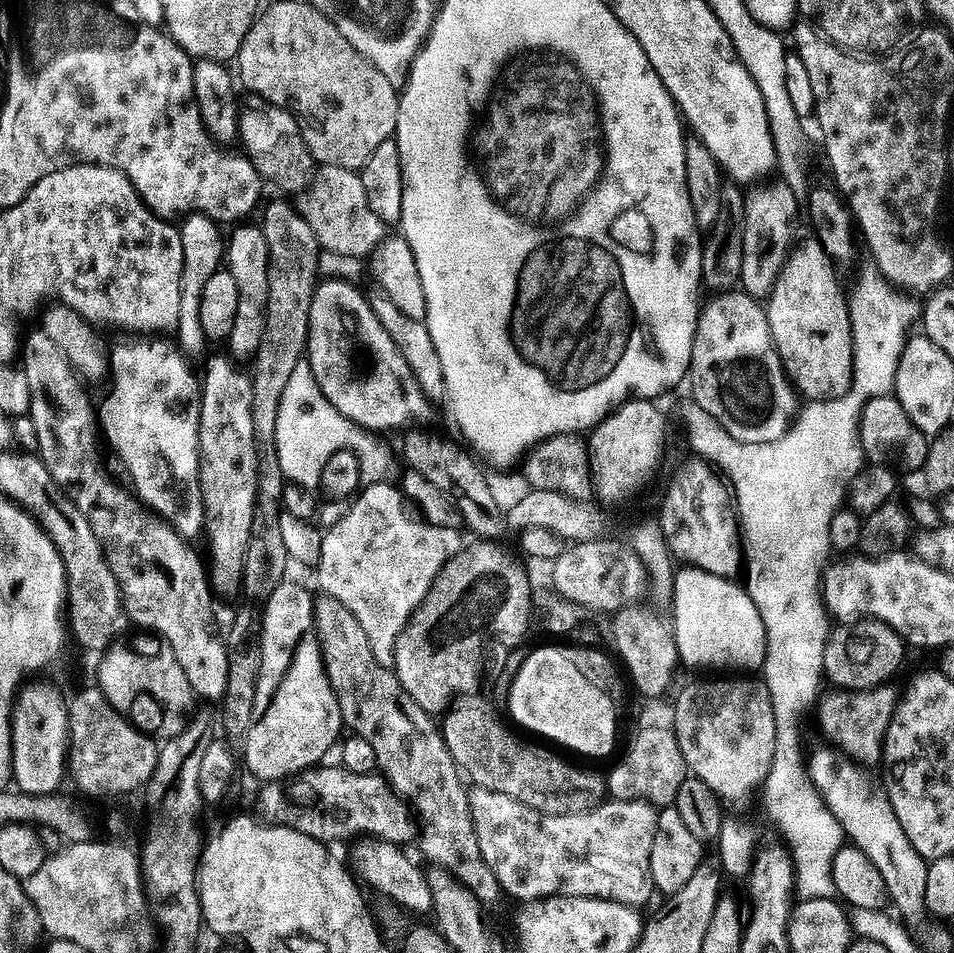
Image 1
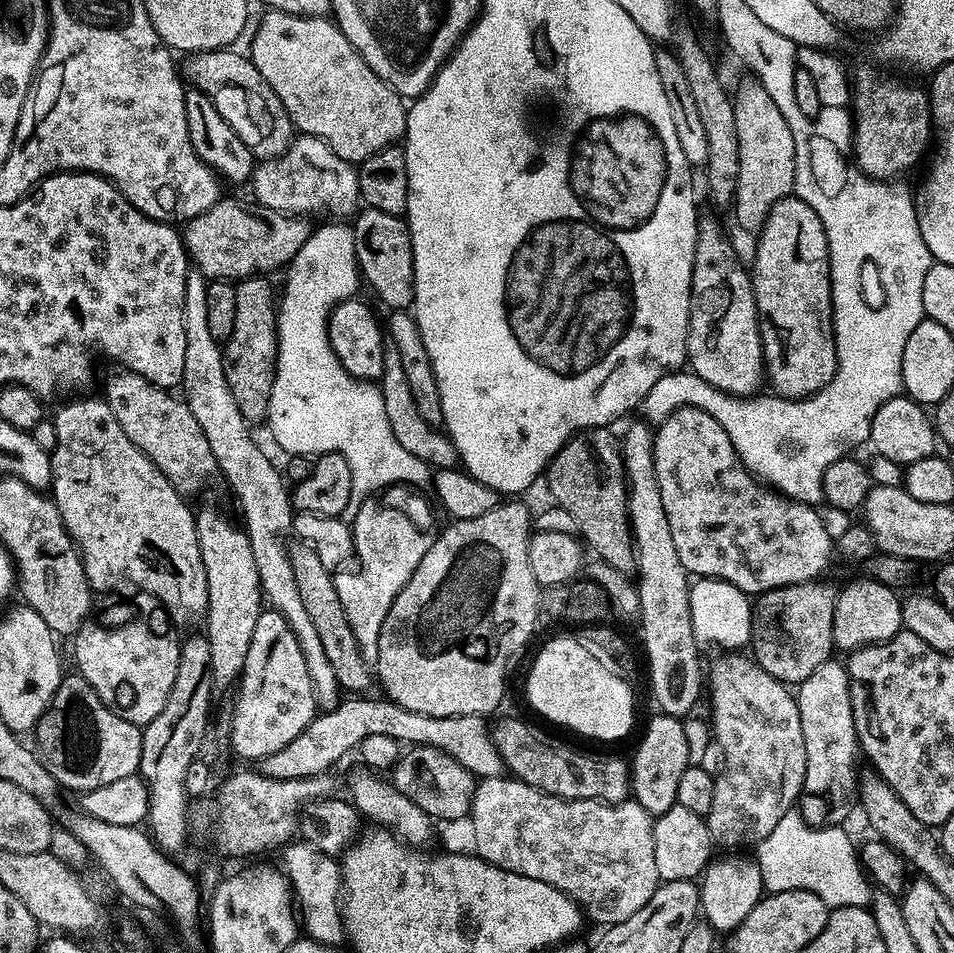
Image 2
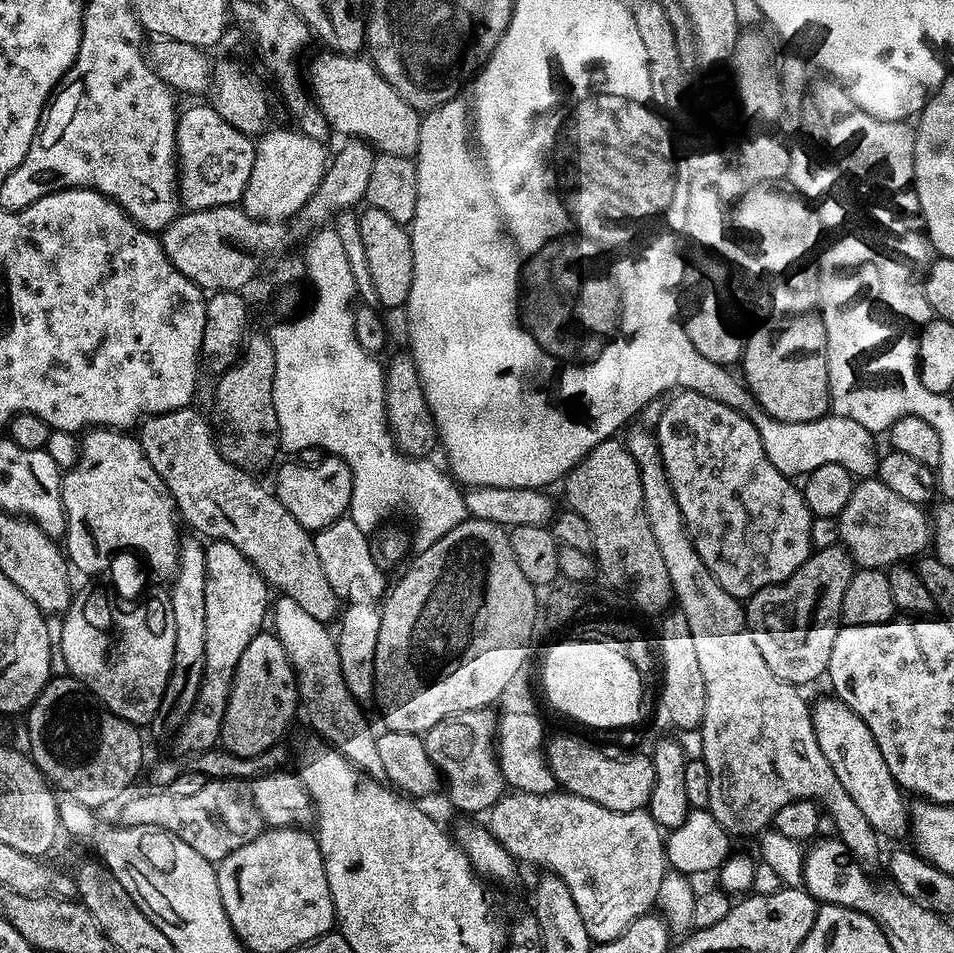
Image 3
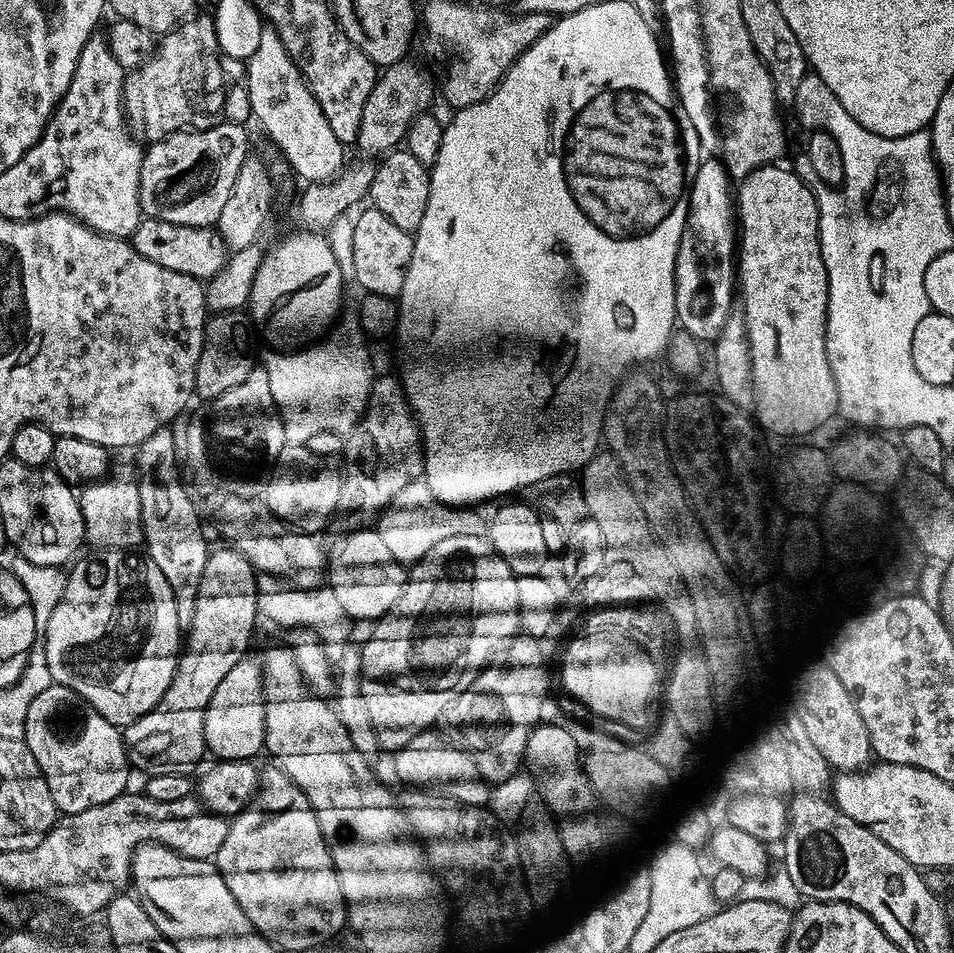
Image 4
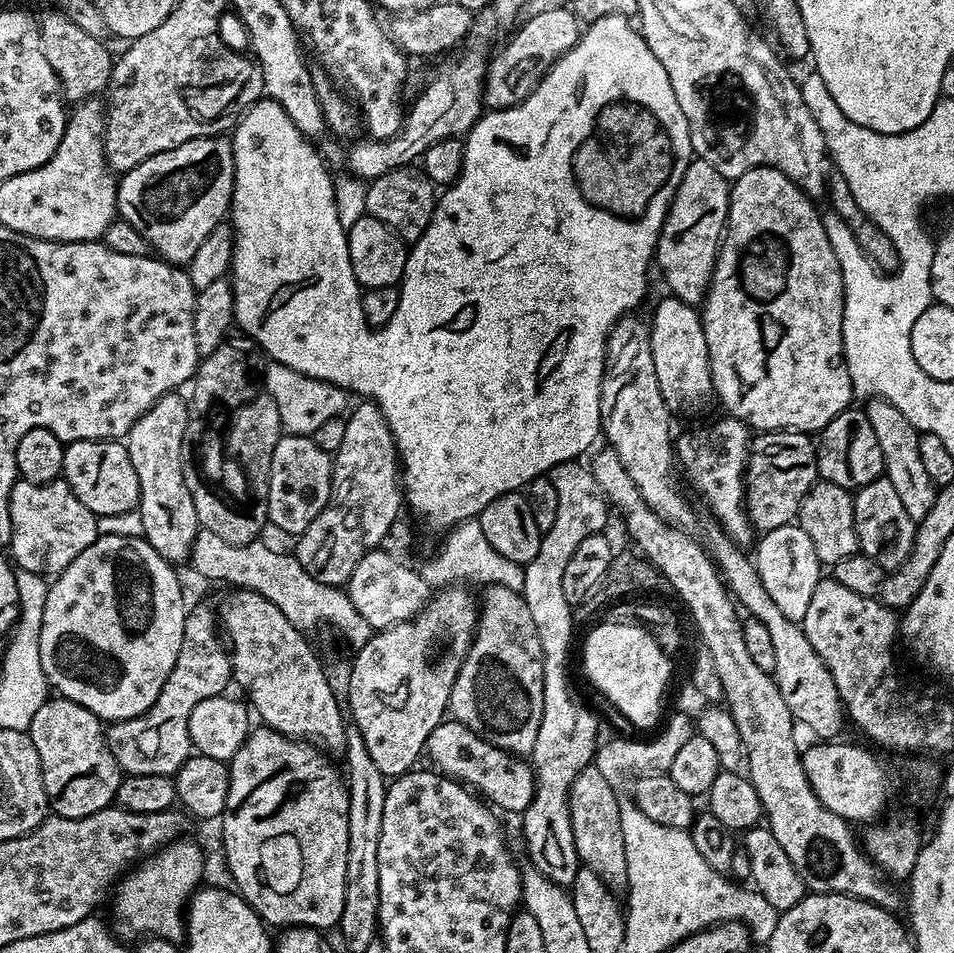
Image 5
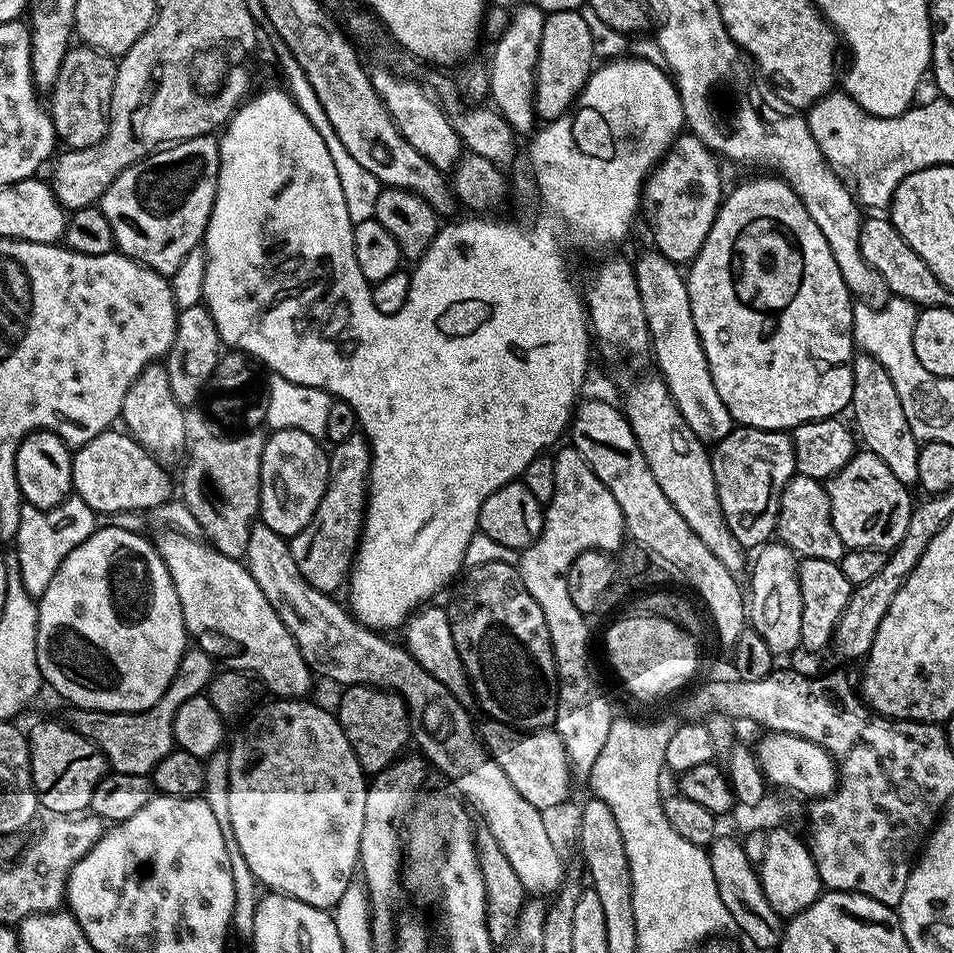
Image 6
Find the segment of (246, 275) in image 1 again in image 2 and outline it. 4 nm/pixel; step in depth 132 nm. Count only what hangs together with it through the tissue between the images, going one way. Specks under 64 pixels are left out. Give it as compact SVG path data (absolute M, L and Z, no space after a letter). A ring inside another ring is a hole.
M253 274L236 284L234 325L231 336L223 343L223 370L227 386L249 423L260 423L268 415L270 390L276 374L278 306L267 275Z

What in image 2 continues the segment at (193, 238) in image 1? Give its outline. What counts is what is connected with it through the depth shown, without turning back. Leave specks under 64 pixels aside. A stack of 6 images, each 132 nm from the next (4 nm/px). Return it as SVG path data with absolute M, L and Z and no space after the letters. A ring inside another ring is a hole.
M199 270L189 271L186 278L186 298L184 299L184 321L186 322L186 366L184 367L184 383L182 385L183 399L190 406L194 418L198 418L198 426L202 426L202 434L206 434L206 442L210 442L210 450L216 459L216 467L219 475L224 475L226 483L232 487L234 495L240 499L240 512L244 515L242 527L250 538L250 550L254 554L254 567L258 569L260 579L260 590L265 601L268 600L271 607L294 630L294 638L298 638L298 646L302 648L302 658L306 658L306 670L310 670L310 682L314 686L314 698L316 707L320 710L335 708L342 699L342 689L338 678L334 674L334 666L330 666L326 654L322 650L322 641L318 639L318 630L314 622L310 622L310 614L306 610L306 605L302 603L302 594L298 594L298 582L294 582L294 566L290 566L288 549L290 547L290 533L292 532L292 518L294 509L289 485L282 475L279 467L268 461L268 456L256 445L256 440L252 437L250 424L238 408L234 396L230 392L230 387L226 382L226 371L223 370L223 352L221 341L210 334L210 325L206 311L206 290L208 284L206 278Z

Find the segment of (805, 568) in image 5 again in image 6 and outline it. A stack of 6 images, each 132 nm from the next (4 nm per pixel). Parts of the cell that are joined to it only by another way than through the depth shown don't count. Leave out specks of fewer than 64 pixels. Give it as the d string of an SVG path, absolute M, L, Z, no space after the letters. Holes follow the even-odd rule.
M769 542L763 547L759 549L755 553L756 561L751 561L750 564L750 572L752 568L752 592L750 588L750 595L746 600L746 616L750 621L750 626L753 628L758 634L762 636L763 641L766 642L766 646L770 648L772 651L773 657L780 658L780 656L784 656L787 652L797 651L800 648L800 639L802 638L802 592L800 590L800 583L798 582L798 578L796 577L796 570L798 567L798 557L795 552L790 551L784 544L779 542Z

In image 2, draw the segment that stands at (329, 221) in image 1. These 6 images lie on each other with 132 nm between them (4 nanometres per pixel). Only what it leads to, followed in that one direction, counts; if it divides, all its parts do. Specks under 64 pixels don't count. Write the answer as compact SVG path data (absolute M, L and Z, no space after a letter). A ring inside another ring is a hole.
M297 135L283 155L257 163L250 187L256 195L255 203L265 204L260 206L270 212L325 212L328 215L325 217L328 218L348 218L357 211L361 203L357 169L349 161L334 154L332 147L319 136Z

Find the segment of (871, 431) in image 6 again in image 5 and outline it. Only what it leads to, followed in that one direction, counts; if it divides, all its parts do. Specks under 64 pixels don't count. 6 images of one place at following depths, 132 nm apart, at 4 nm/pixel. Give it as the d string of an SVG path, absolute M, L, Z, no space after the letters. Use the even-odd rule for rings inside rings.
M879 398L869 399L867 404L870 426L874 426L878 447L882 449L884 476L890 482L890 486L894 486L894 491L898 493L898 499L901 500L906 514L910 514L910 518L918 522L926 518L930 506L934 506L934 498L938 491L937 484L930 482L930 474L926 474L918 451L921 433L917 432L914 425L904 417L902 410L898 410L898 406Z

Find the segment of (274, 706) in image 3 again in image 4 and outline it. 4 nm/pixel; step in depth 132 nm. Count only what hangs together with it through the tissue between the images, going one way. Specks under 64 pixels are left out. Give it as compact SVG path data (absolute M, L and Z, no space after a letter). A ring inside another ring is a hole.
M245 658L240 660L222 683L214 690L214 698L204 711L204 746L212 752L217 761L222 760L252 760L264 748L264 731L266 730L266 710L264 709L264 670L259 659Z

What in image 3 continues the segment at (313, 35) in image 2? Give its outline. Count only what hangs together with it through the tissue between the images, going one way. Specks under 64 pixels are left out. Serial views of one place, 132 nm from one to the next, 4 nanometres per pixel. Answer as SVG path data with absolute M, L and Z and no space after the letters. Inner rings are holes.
M331 50L321 51L321 56L317 58L312 64L312 80L310 76L310 91L313 96L316 97L316 104L322 110L322 114L326 118L329 129L333 133L341 132L344 138L355 138L357 140L363 140L366 144L371 144L373 149L377 153L386 156L407 156L409 158L415 157L418 146L420 145L420 122L422 119L421 113L414 107L410 106L410 102L406 102L400 97L394 89L389 86L388 83L382 78L382 74L372 65L371 59L363 58L364 60L359 60L361 57L356 54L341 54L338 52L333 52Z

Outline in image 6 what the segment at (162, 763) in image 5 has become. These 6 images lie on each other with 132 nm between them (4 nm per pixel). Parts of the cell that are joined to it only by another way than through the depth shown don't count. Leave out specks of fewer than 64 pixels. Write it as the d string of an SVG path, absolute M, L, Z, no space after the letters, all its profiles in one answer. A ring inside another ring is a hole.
M189 647L180 660L170 686L162 698L154 702L154 706L141 712L94 712L91 708L76 708L70 719L70 727L96 743L111 771L148 776L156 769L158 762L166 758L166 754L174 751L174 714L178 714L178 706L189 698L201 695L213 677L211 658L200 648Z

